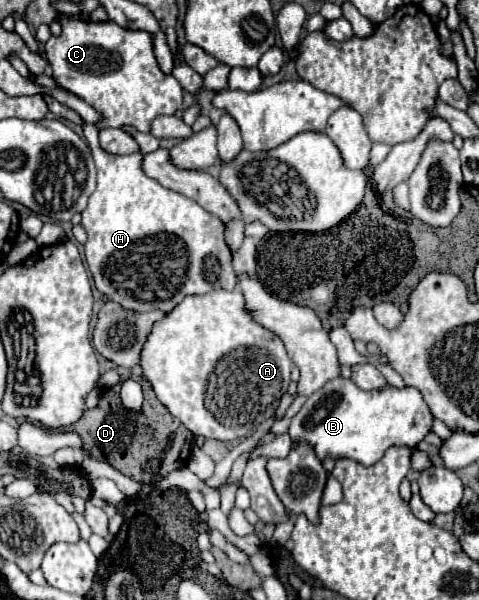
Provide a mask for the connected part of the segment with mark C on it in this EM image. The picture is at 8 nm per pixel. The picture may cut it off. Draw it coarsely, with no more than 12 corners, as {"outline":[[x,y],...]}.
{"outline":[[60,19],[44,55],[98,129],[150,133],[182,107],[152,35]]}

